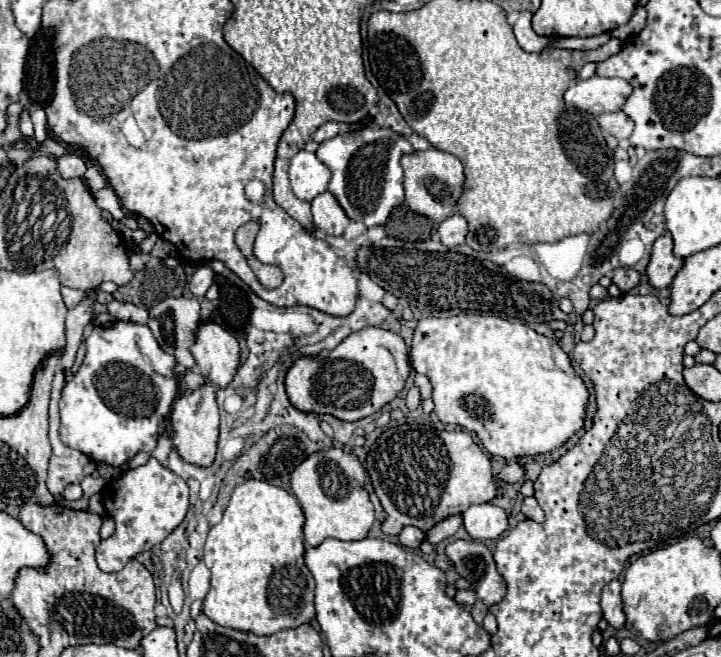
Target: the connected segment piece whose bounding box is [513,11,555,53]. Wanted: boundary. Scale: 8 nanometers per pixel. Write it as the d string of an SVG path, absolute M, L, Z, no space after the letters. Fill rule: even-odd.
M523 11L519 21L513 25L513 31L515 31L515 37L519 41L519 45L529 51L529 53L537 53L545 47L551 47L555 43L555 37L541 37L537 35L533 29L531 29L531 17L533 13L531 11Z

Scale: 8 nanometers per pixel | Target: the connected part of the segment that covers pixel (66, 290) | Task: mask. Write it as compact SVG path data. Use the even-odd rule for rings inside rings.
M63 287L61 289L61 293L63 293L63 299L65 299L65 305L69 307L69 309L73 309L81 299L83 299L83 291L79 291L79 289L71 289L71 287Z

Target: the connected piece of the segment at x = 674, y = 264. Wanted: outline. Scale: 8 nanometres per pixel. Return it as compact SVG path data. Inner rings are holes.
M669 231L665 235L661 235L651 251L651 261L647 265L647 277L649 283L657 289L665 289L671 285L671 281L675 279L677 271L683 267L685 259L673 255L673 237L669 235Z

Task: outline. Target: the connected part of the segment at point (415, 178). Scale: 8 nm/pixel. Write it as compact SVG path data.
M429 149L405 155L401 159L401 165L405 171L405 201L411 207L411 211L429 217L435 223L441 223L449 215L457 213L457 199L461 197L465 183L463 165L457 157L439 149Z

